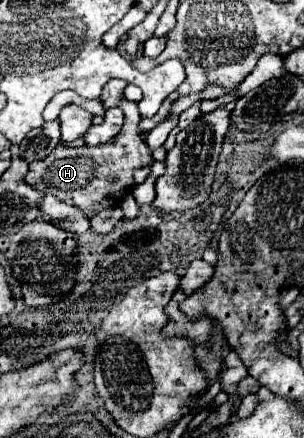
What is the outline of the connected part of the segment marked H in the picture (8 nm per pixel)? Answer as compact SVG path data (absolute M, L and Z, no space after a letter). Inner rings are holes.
M123 102L119 108L125 112L125 124L123 130L111 138L105 144L99 144L95 148L83 146L83 148L67 148L57 146L45 160L31 162L31 168L27 176L23 178L31 188L53 194L61 202L77 206L85 216L93 216L105 208L119 206L125 192L133 188L133 172L141 166L147 166L153 162L151 150L145 144L145 136L139 132L139 110L135 102ZM107 174L117 176L115 182L107 180Z

